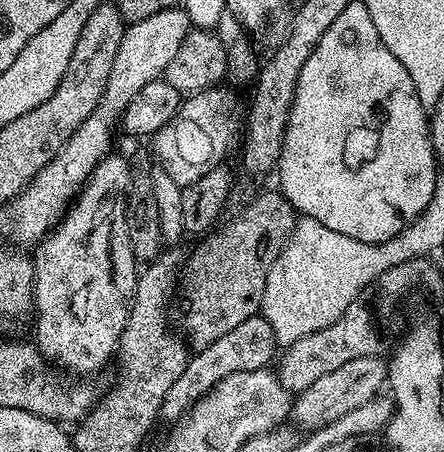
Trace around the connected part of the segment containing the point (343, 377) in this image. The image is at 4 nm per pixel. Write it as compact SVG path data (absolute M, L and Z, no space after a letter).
M382 355L362 356L353 358L353 362L345 362L345 366L340 366L339 369L332 370L330 374L317 378L313 386L309 386L294 397L290 419L300 429L305 428L303 430L314 430L329 422L337 422L337 418L347 414L349 410L362 406L384 391L387 384L387 366L388 361Z

